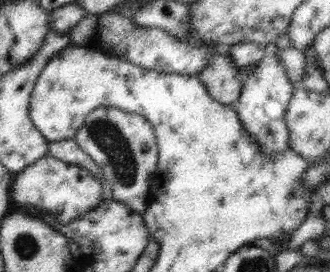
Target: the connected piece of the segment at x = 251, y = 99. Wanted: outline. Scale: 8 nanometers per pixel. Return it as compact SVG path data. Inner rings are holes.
M271 42L266 45L264 50L265 55L260 61L260 65L257 65L250 74L244 77L239 99L230 106L238 113L245 131L252 135L262 147L262 152L272 155L281 153L290 147L290 135L284 113L287 111L295 87L288 80L285 66L278 57L280 47Z

